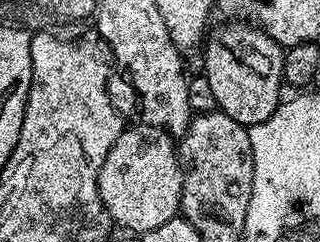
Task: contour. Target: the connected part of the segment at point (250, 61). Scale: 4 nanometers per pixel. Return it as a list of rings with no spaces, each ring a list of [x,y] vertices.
[[[227,23],[206,38],[202,72],[209,79],[218,112],[237,119],[248,127],[265,123],[281,104],[279,88],[284,88],[283,54],[285,49],[260,28],[250,23]]]

